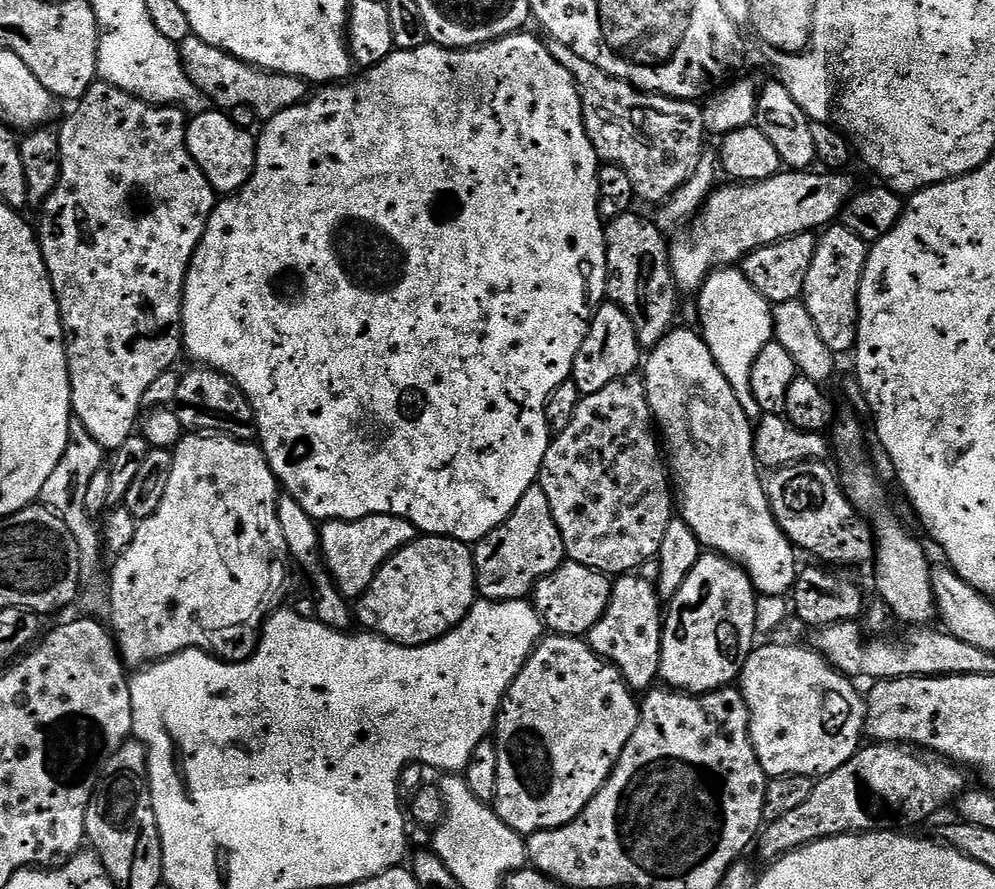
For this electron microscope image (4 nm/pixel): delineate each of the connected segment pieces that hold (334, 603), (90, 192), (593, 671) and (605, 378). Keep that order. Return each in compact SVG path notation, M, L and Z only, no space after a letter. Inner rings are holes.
M287 494L281 495L277 499L276 513L278 514L278 526L282 526L282 538L286 538L291 563L295 567L297 564L312 579L312 588L316 591L312 591L316 603L315 619L331 628L351 629L351 624L354 624L354 612L349 601L345 600L342 593L336 589L336 582L332 579L332 575L328 573L320 551L320 528L317 521L313 520L310 514L306 514L306 510L302 510L302 506L298 506L298 502L293 496Z
M103 82L91 84L86 90L86 94L73 108L76 109L65 118L64 125L59 125L58 128L60 134L60 177L58 178L58 186L56 189L44 199L42 205L42 211L44 211L44 213L40 216L40 228L38 224L38 239L40 242L40 252L43 254L44 261L46 262L48 277L52 280L52 289L54 290L56 301L60 307L60 321L64 324L65 333L68 335L66 347L68 349L68 377L70 378L70 390L72 391L73 417L78 422L82 422L82 426L86 426L86 434L90 434L90 438L94 438L94 442L98 442L98 446L102 446L105 453L111 454L118 450L118 446L125 444L126 438L130 438L137 431L138 421L141 419L142 409L144 408L146 389L154 382L154 378L158 378L158 374L169 371L169 369L175 365L172 363L174 363L179 356L182 356L182 329L180 319L182 318L182 306L184 305L184 279L188 273L192 256L196 253L196 248L200 244L200 239L204 237L204 228L208 224L210 214L218 203L218 193L212 189L210 182L206 178L206 174L202 174L202 170L196 165L194 158L190 154L190 150L186 146L186 130L188 129L189 117L186 115L184 109L161 106L159 104L148 104L146 101L140 100L128 92L123 92L118 86Z
M548 634L536 645L524 669L509 686L494 725L498 750L498 794L494 807L502 822L521 834L547 833L549 828L569 824L608 780L630 734L638 726L637 697L615 664L597 656L587 639Z
M605 302L592 313L592 323L588 325L586 338L574 358L570 379L578 386L581 397L585 397L598 394L602 386L610 386L610 382L618 378L633 375L641 364L642 349L638 342L638 334L634 330L634 322L630 322L623 308Z

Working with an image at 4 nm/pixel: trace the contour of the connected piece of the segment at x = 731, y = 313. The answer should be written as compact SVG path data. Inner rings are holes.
M739 267L718 268L705 280L699 290L700 320L704 323L702 335L710 346L710 354L714 354L714 362L718 362L718 370L726 374L726 382L734 390L742 410L750 418L761 415L758 402L750 386L750 374L754 366L754 358L762 350L762 346L773 343L772 312L773 305L744 277Z

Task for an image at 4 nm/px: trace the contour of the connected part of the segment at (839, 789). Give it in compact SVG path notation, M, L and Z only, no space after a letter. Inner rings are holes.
M872 742L861 747L838 770L829 776L821 776L813 783L810 798L803 806L797 806L790 814L777 820L769 820L760 829L754 841L754 852L767 862L775 862L785 852L796 852L816 840L831 836L851 836L861 832L883 832L885 830L912 830L915 824L924 824L943 804L951 805L965 791L965 769L953 766L943 758L923 760L919 751L891 742Z

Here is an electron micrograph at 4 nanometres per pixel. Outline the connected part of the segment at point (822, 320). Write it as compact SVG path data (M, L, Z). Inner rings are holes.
M829 226L819 233L814 262L806 270L802 301L814 320L818 335L835 354L851 353L860 321L860 283L868 261L869 245L843 226Z

